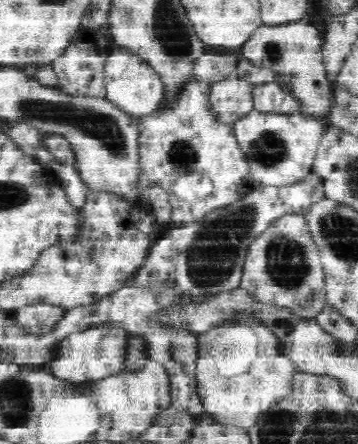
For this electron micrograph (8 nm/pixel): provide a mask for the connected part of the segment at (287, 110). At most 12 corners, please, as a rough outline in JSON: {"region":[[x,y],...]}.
{"region":[[255,84],[256,111],[291,114],[302,99],[286,84]]}

